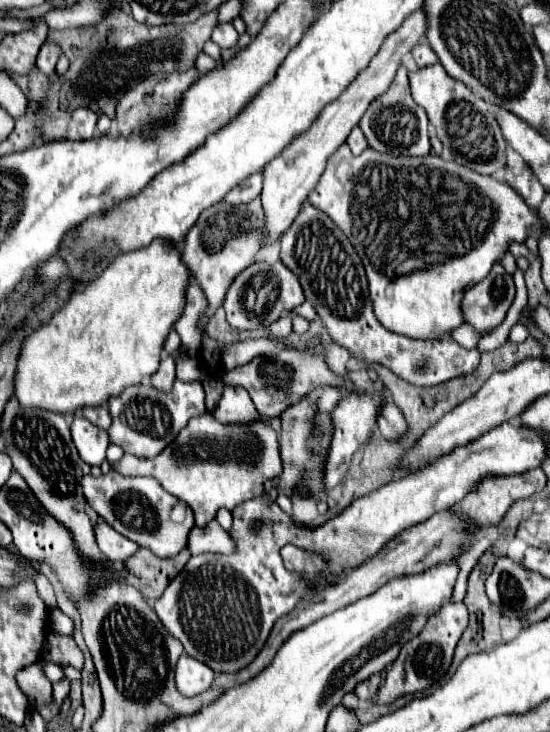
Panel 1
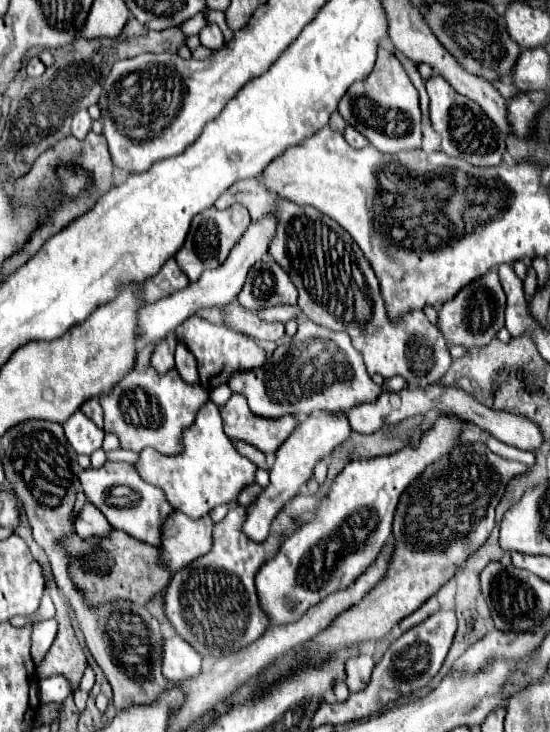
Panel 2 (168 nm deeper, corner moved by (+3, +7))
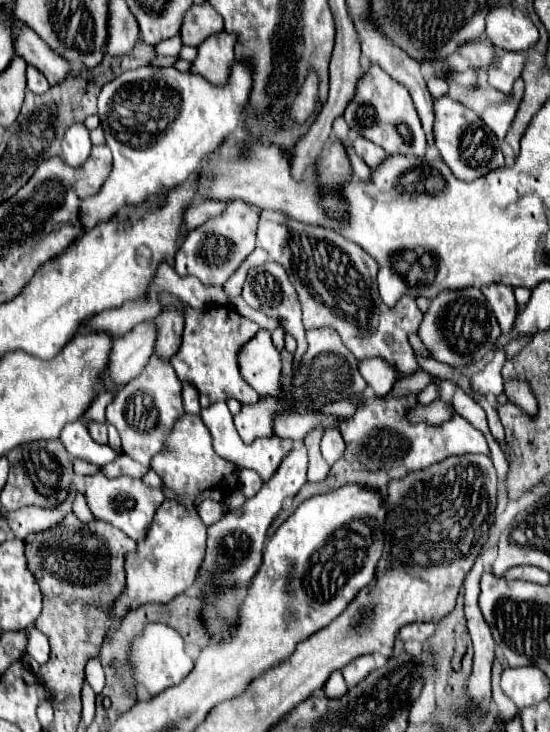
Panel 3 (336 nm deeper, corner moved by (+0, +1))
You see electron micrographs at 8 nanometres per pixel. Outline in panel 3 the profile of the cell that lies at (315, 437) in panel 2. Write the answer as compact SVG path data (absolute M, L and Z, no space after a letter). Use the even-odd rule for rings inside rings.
M295 442L291 454L283 458L275 476L271 476L271 480L263 484L257 496L245 500L243 508L229 510L219 522L209 526L207 554L197 578L201 592L211 592L211 588L219 584L235 584L243 588L255 576L255 572L261 566L267 528L283 508L283 500L295 496L299 488L305 484L305 472L307 472L307 446L303 442Z

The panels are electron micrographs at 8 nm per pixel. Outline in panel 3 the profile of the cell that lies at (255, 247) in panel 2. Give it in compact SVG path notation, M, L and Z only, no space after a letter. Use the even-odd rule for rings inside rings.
M141 322L123 338L113 340L109 368L105 372L105 388L125 386L135 378L155 352L155 322Z

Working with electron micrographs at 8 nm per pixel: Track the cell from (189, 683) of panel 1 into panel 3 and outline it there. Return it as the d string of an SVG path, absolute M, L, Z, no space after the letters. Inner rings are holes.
M153 622L153 624L147 624L143 634L133 640L131 654L129 654L129 666L135 674L137 684L145 686L149 694L159 694L165 688L179 684L193 670L193 660L185 652L183 638L179 636L177 630L173 630L167 624Z

